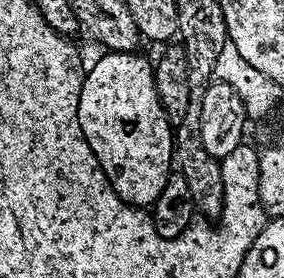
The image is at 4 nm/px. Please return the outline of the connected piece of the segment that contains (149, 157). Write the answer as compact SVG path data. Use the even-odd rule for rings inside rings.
M133 51L102 53L82 80L78 120L115 193L131 207L149 208L172 173L175 133L156 93L151 60Z

